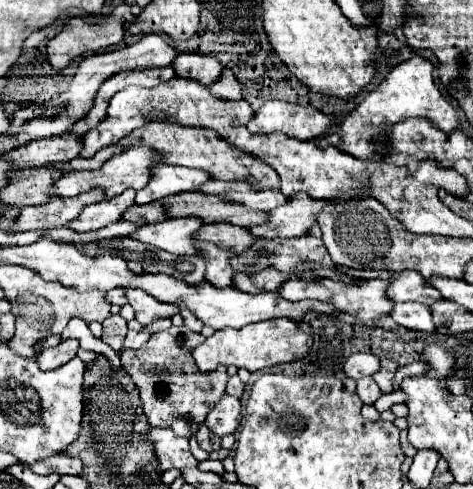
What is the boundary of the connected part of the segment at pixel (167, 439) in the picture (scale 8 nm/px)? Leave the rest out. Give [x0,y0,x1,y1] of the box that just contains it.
[146,427,198,471]

